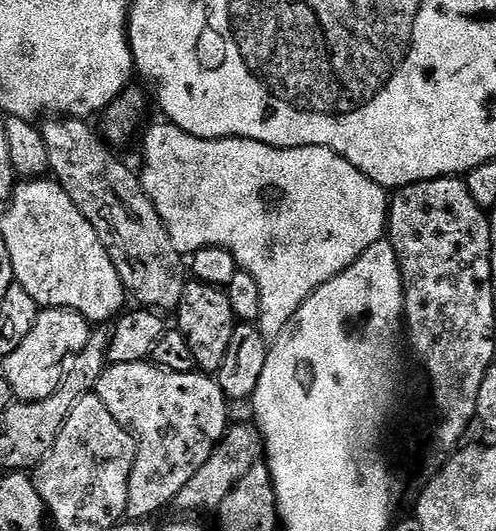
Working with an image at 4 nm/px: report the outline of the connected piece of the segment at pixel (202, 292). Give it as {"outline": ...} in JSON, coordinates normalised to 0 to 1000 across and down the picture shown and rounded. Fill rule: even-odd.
{"outline":[[[395,529],[375,531],[373,550],[365,561],[365,573],[355,582],[353,599],[357,599],[355,621],[371,631],[385,657],[395,697],[405,702],[444,699],[450,672],[458,672],[458,650],[466,650],[470,620],[482,608],[478,595],[470,589],[460,546]]]}

